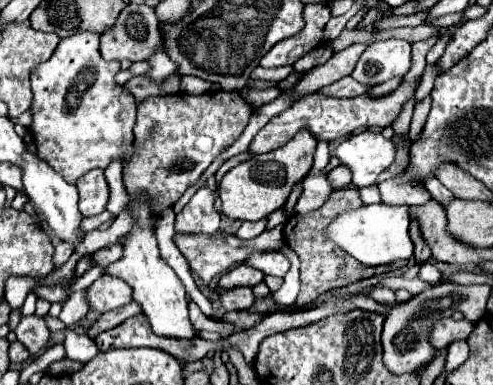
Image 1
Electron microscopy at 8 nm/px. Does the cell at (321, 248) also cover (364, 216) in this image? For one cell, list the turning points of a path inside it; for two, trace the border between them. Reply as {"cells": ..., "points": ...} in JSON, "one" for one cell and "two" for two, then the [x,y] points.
{"cells":"two","points":[[363,204],[358,209],[346,210],[338,214],[327,225],[325,235],[327,239],[334,242],[344,252],[356,258],[363,265],[366,265]]}

